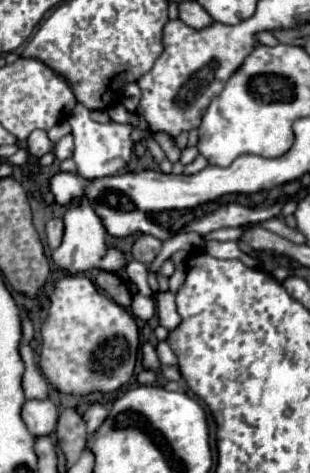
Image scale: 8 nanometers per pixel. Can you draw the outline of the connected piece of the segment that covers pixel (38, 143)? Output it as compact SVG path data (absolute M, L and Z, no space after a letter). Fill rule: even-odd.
M42 129L32 131L30 137L26 139L26 151L30 153L32 159L40 159L46 153L52 153L52 149L54 149L54 143L48 139L46 131L42 131Z

